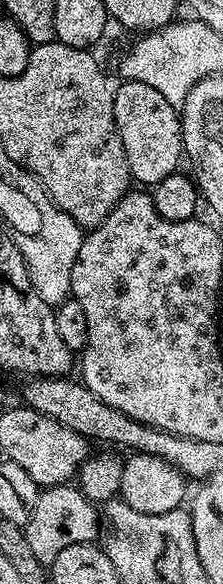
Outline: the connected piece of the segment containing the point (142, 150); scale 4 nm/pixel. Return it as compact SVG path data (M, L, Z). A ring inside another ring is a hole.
M122 81L113 91L113 107L115 108L115 124L119 132L119 140L123 140L123 152L127 156L129 172L134 183L145 188L156 186L159 180L178 173L180 162L183 162L181 144L181 116L178 107L167 104L163 92L155 92L148 84L142 82Z

